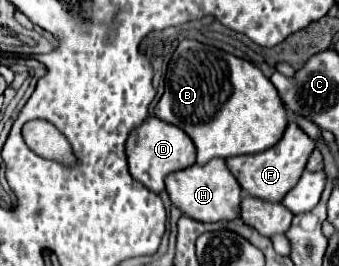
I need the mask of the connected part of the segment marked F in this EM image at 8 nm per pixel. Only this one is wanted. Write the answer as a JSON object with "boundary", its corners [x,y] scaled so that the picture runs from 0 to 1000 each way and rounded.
{"boundary":[[[853,455],[847,485],[835,500],[835,523],[817,545],[805,545],[799,560],[758,575],[758,583],[681,590],[681,598],[670,598],[670,620],[729,733],[823,763],[853,726],[853,711],[864,711],[876,695],[923,560],[929,560],[929,530],[870,455]]]}

